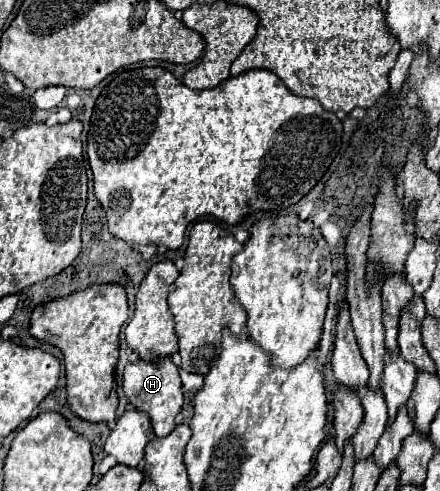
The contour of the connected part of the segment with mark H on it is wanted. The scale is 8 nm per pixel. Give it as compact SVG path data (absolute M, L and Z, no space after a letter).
M164 358L160 364L146 362L146 360L138 360L134 364L128 364L124 370L124 394L128 396L130 404L136 410L142 410L150 416L154 434L158 438L164 438L174 430L174 426L176 426L174 418L182 410L184 394L182 394L182 382L178 376L178 368L172 364L170 358Z

